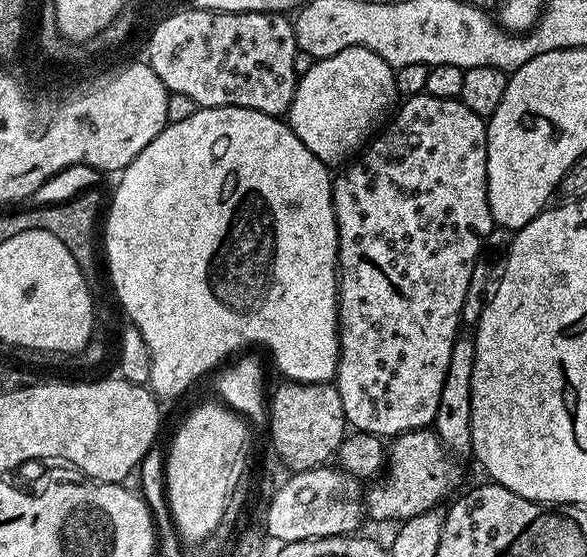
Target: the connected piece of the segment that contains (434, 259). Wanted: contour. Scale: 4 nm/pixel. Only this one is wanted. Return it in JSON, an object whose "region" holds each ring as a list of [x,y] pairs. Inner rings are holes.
{"region":[[[424,94],[406,97],[402,103],[403,109],[394,113],[395,121],[387,129],[384,127],[362,155],[352,159],[340,171],[344,171],[340,176],[334,177],[331,190],[335,220],[339,223],[339,361],[333,385],[340,392],[348,425],[356,432],[368,432],[380,438],[394,438],[434,425],[437,404],[441,402],[441,388],[445,386],[445,374],[449,370],[449,358],[461,332],[463,303],[469,282],[481,260],[479,251],[483,248],[483,239],[490,234],[491,228],[496,227],[487,197],[487,126],[484,117],[465,107],[460,99],[446,100]]]}

